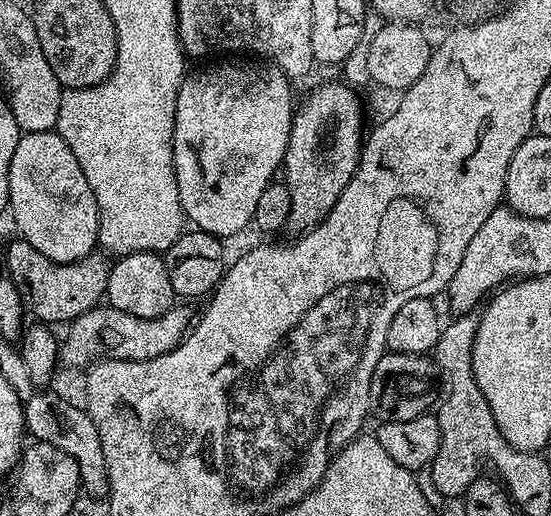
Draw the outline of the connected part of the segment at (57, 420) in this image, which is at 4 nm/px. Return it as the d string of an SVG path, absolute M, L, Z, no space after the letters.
M52 390L36 392L31 399L25 401L24 405L24 421L27 433L30 436L33 435L32 438L35 441L52 445L79 462L80 485L86 494L88 492L100 499L107 497L109 488L108 467L105 462L105 454L102 451L101 438L87 409L52 393Z

